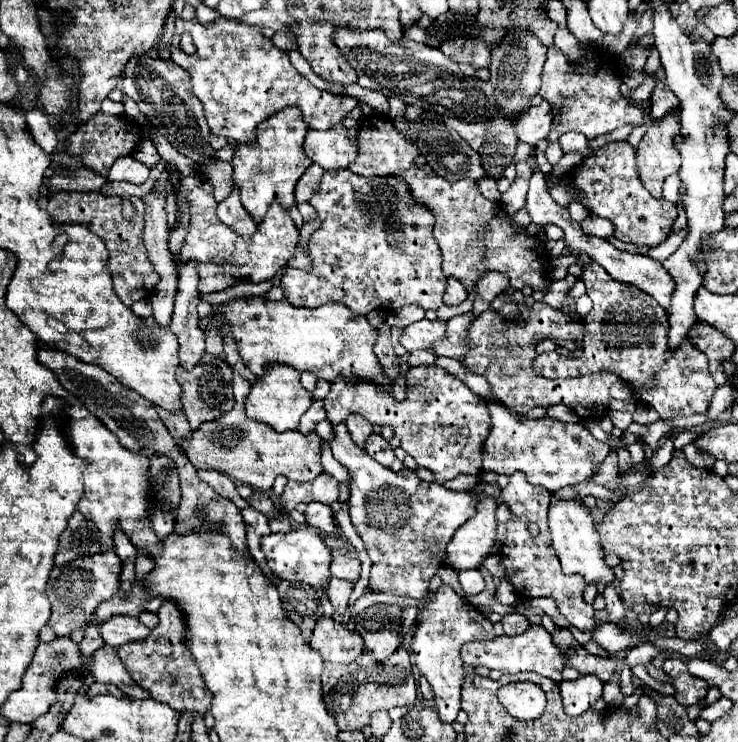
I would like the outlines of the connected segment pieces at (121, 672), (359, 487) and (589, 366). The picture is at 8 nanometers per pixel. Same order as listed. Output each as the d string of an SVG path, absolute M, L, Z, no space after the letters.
M104 646L94 654L94 674L96 674L98 682L114 684L132 698L140 698L140 700L150 698L150 694L144 688L140 688L136 682L130 680L124 664L120 662L120 658L112 646Z
M332 424L332 432L334 438L328 442L332 454L350 472L350 520L358 536L364 540L368 556L372 558L370 588L376 588L376 592L410 596L418 600L420 596L424 596L424 592L428 592L428 582L436 574L436 570L446 564L444 548L450 542L452 534L476 514L476 502L480 496L500 496L498 484L484 482L474 492L452 492L436 482L420 480L414 470L402 468L400 472L392 472L390 468L384 468L352 442L346 424Z
M596 262L584 266L582 282L586 284L586 294L594 302L594 308L584 318L582 354L574 360L564 358L556 351L540 354L534 362L534 370L544 378L574 378L588 372L616 372L634 388L652 384L650 378L652 372L656 372L656 386L652 390L648 388L648 392L640 398L646 406L654 408L662 418L706 412L716 390L708 370L708 358L694 348L688 338L680 342L680 348L668 352L668 314L664 308L636 286L612 280Z

